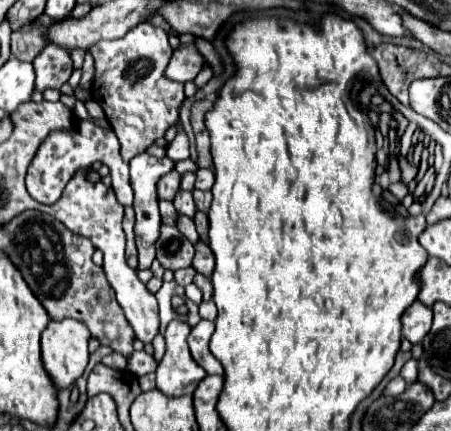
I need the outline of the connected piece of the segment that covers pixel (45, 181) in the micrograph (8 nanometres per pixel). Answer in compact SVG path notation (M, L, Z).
M72 118L72 128L54 130L48 134L48 138L44 138L44 142L40 144L38 152L34 154L34 158L28 166L26 188L34 200L38 200L42 204L54 204L62 196L72 174L76 174L83 168L91 167L95 162L101 162L110 168L112 188L116 192L118 202L122 206L130 206L132 204L132 186L128 182L128 164L120 156L120 142L118 142L114 130L100 128L94 122L82 120L82 118Z

